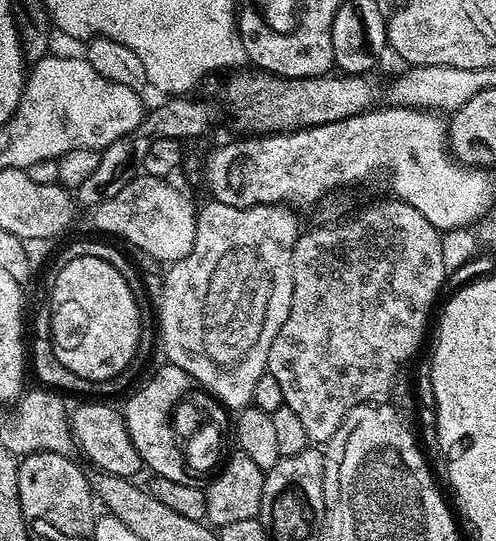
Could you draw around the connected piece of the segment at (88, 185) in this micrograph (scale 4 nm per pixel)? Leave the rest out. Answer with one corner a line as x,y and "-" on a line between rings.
170,97
159,107
154,107
145,112
142,123
130,133
125,133
122,137
116,138
110,145
101,150
100,165
96,165
96,170
76,189
76,199
87,209
99,207
108,197
116,197
124,185
128,185
139,174
144,157
148,154
148,148
152,141
161,139
176,139
187,141
194,139
197,135
202,135
220,116
220,107
217,102
209,103
206,99
190,99
194,97

